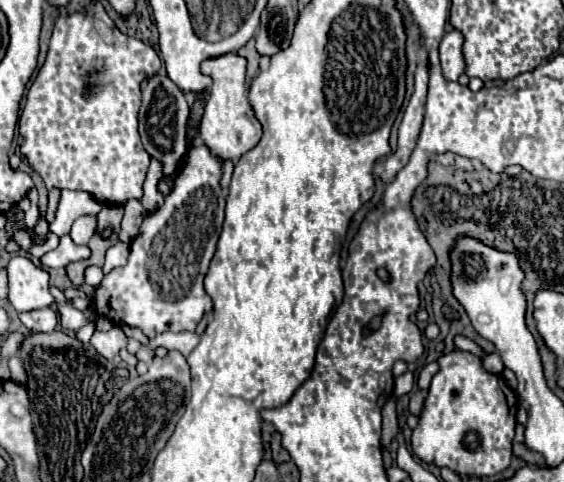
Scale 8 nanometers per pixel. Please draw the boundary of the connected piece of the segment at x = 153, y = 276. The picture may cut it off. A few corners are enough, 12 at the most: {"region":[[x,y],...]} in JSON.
{"region":[[189,150],[99,314],[195,330],[223,224],[221,162]]}

